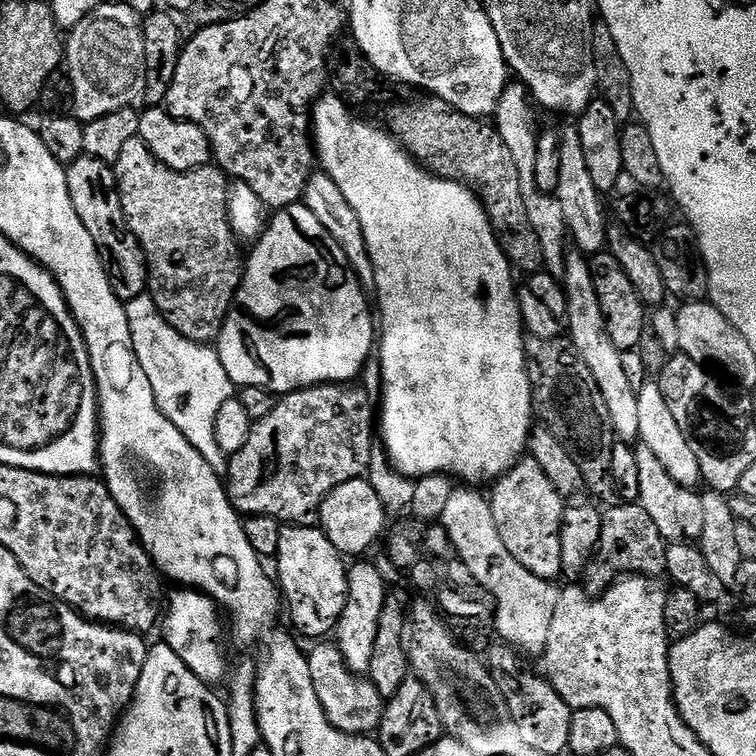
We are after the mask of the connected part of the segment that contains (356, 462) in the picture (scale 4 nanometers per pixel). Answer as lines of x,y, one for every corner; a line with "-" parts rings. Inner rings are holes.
325,382
314,388
301,388
281,395
266,418
255,421
246,438
246,446
226,464
228,501
245,517
269,516
288,526
300,526
319,513
322,502
338,486
369,475
374,444
374,400
360,386

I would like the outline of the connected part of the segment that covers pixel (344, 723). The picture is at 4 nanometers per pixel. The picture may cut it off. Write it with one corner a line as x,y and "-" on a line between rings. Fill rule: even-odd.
320,642
313,652
307,653
310,666
310,682
314,682
314,694
326,710
326,718
338,729
350,736
372,734
379,729
380,720
384,717
385,697
378,694
372,681
363,675
356,675
348,668
337,645

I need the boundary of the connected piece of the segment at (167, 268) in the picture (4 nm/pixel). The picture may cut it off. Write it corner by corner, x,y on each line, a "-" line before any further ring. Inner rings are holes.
138,138
122,149
122,155
116,159
116,188
120,192
120,201
128,228
138,238
148,259
148,292
165,322
174,326
178,334
196,344
211,345
217,339
220,325
228,317
232,303
236,301
236,291
240,289
242,275
241,241
232,231
228,221
229,177
219,167
209,166
193,172
175,172
170,170

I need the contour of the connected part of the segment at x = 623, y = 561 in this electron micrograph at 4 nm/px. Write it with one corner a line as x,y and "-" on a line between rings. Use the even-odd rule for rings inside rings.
639,503
620,504
603,513
600,543
595,549
594,559
587,565
588,577
582,581
582,587
589,596
595,598
629,574
649,578
663,577
666,572
667,549
668,544
662,534
658,534
658,526
654,526
650,514
646,514
646,510

